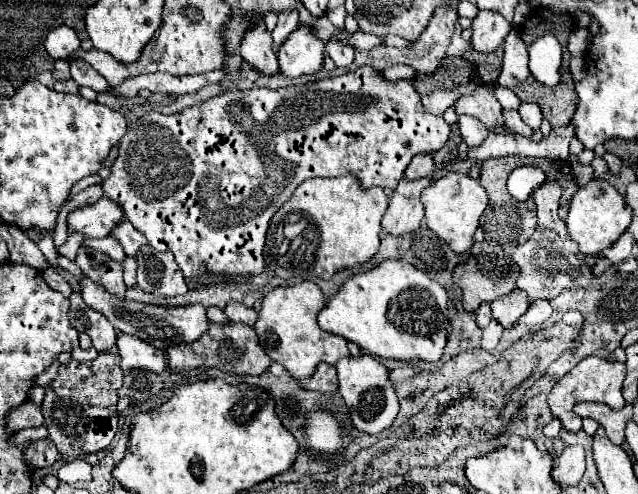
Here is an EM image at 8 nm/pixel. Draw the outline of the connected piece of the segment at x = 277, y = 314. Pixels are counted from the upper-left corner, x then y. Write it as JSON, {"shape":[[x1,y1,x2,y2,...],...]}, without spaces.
{"shape":[[305,280,295,286,275,288,263,298,263,306,259,312,259,320,255,322,255,332,263,344,263,350,279,364,287,368,287,372,295,380,305,380,313,376,319,364,335,366,339,358,351,356,347,350,347,340,335,334,329,334,319,328,317,312,325,306,325,296,319,286,311,280]]}

